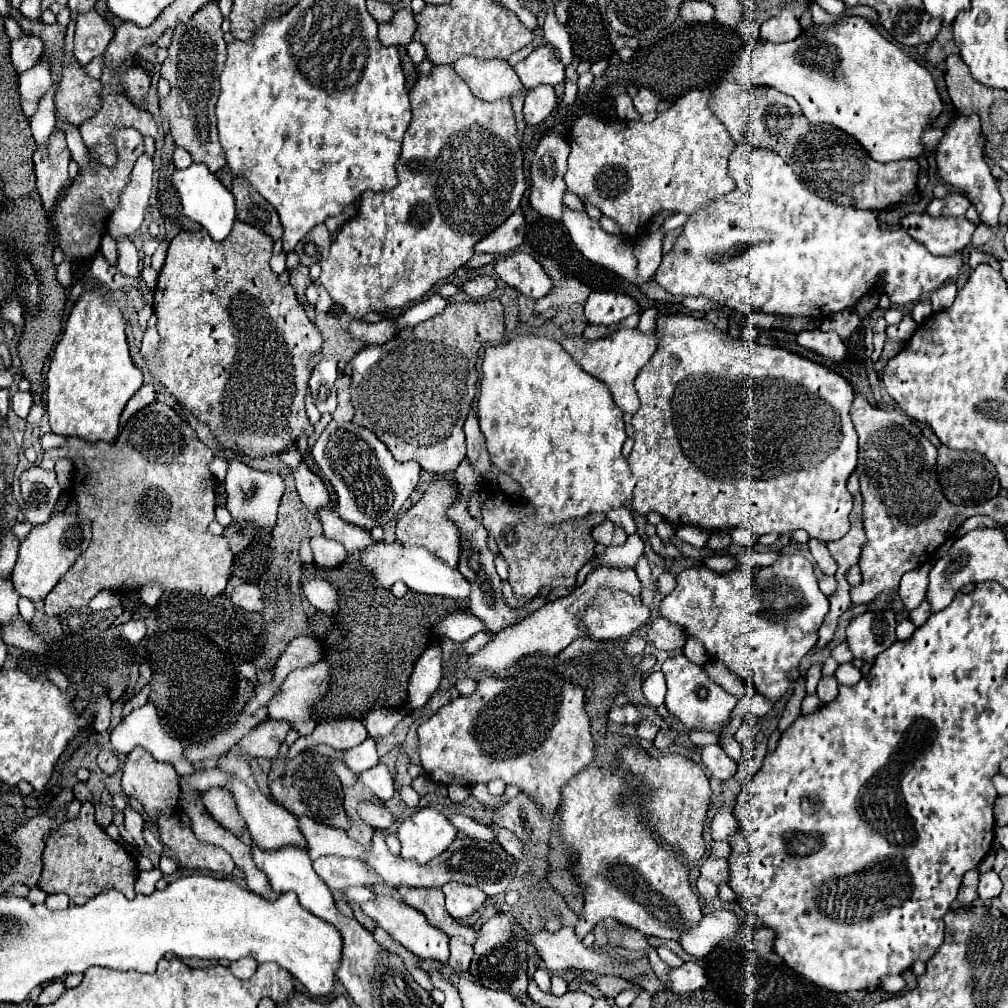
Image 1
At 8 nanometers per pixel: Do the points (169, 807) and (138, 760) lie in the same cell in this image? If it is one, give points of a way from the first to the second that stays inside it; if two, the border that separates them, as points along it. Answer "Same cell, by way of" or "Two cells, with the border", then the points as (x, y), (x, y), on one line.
Same cell, by way of (147, 789)

